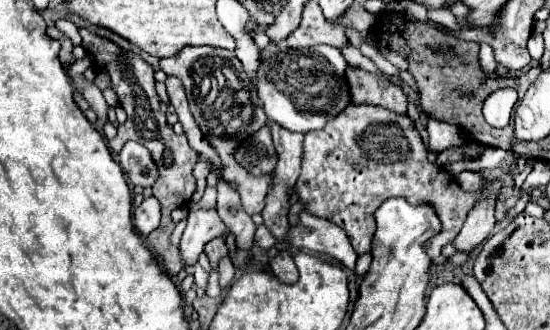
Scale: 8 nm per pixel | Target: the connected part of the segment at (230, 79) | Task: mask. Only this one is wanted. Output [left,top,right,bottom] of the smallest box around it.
[160,47,274,215]

